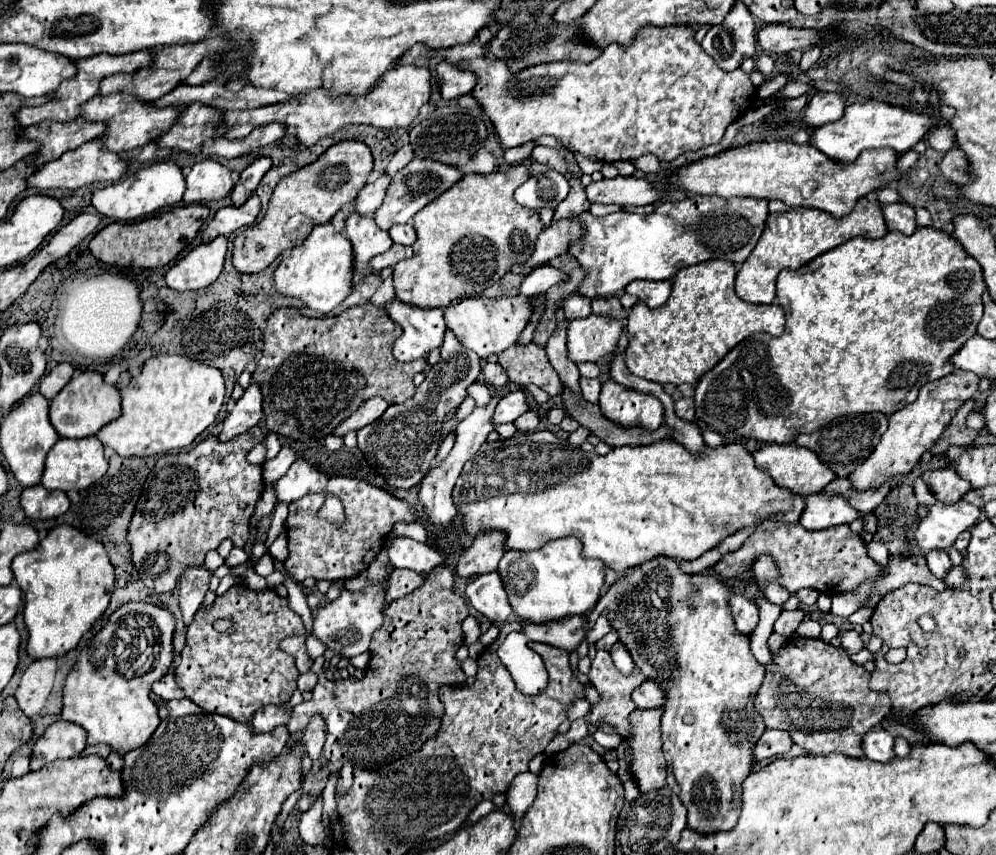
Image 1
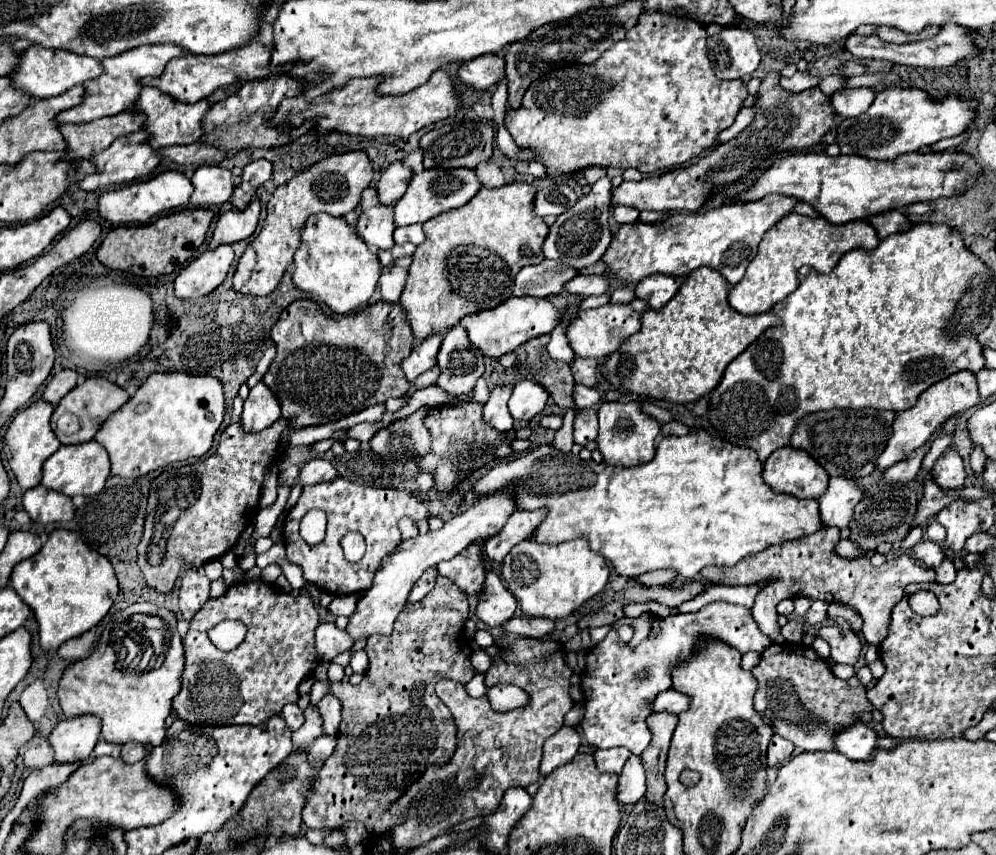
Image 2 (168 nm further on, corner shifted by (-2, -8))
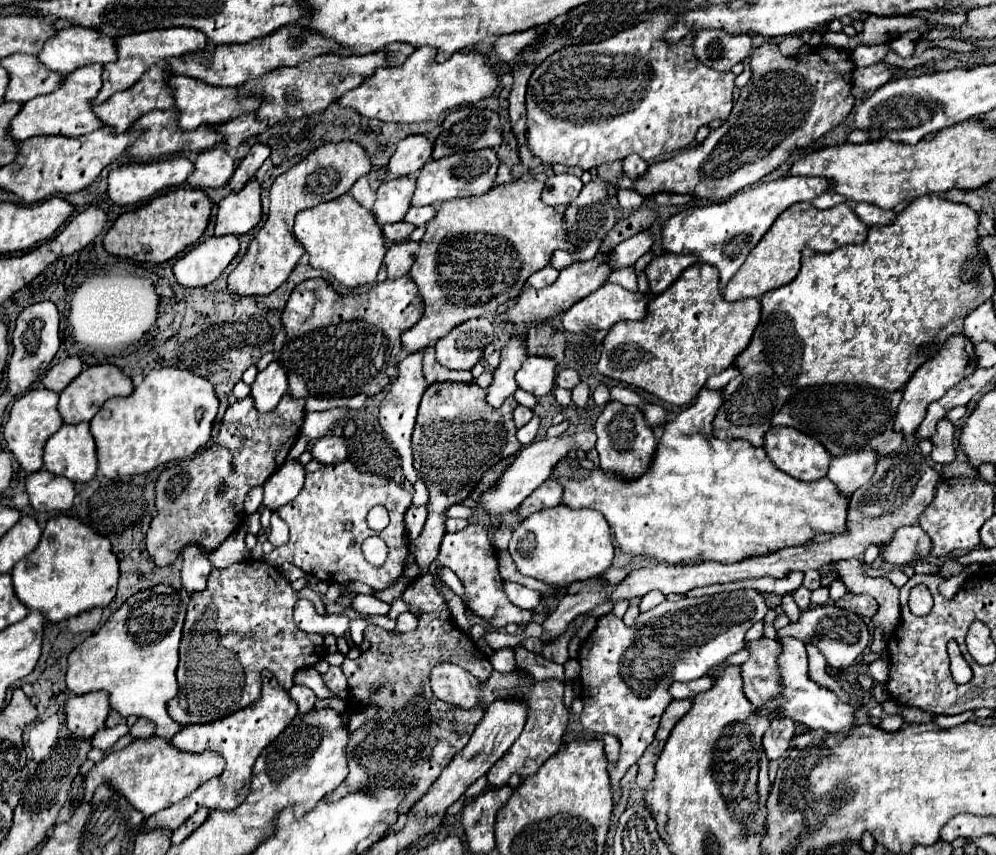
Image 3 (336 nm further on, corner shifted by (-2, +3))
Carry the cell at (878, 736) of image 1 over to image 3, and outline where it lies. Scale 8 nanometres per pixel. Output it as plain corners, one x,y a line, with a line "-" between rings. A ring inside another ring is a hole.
779,638
781,642
781,656
777,658
777,666
779,666
779,676
781,676
781,694
775,696
775,700
769,700
761,710
755,710
757,716
765,716
765,718
773,718
777,716
785,716
797,724
803,724
807,728
823,728
831,734
839,734
839,732
847,732
849,728
855,726
855,718
853,718
853,708
849,704
843,704
835,692
831,692
825,686
815,684
809,678
807,672
807,654
805,654
805,644
795,640
795,638

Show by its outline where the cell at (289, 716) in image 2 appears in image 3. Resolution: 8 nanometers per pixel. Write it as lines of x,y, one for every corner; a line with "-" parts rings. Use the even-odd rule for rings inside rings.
295,684
295,686
289,690
289,694
291,694
291,696
293,696
293,700
297,702
297,706
299,706
299,712
301,712
301,714
305,714
305,712
309,712
309,710
313,710
313,708
315,708
315,694
313,694
313,690
311,690
311,688

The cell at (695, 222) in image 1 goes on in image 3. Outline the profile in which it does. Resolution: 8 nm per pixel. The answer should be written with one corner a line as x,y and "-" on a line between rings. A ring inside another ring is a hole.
785,176
773,182
761,182
755,188
745,188
719,204
707,204
699,208
687,208
669,218
663,226
663,248
675,254
695,254
699,262
711,264
721,274
721,290
727,280
741,268
749,252
757,246
775,218
791,204
809,202
831,188
825,178
811,176

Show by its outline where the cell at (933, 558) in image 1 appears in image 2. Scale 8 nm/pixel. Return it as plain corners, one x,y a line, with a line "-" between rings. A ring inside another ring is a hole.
921,541
921,543
917,543
917,545
913,547
913,553
915,553
917,559
923,559
923,563
925,563
927,567
931,567
931,569
937,569
937,567
943,563
943,559
945,559
943,549
941,549
937,543
931,543
931,541

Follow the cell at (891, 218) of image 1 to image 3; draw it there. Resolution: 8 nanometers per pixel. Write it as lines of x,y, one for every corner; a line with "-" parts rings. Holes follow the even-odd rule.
857,204
855,206
855,214
859,216
859,220
867,226
875,226
875,224
889,224
895,220
895,212
893,210
883,210
883,208
877,208
873,204

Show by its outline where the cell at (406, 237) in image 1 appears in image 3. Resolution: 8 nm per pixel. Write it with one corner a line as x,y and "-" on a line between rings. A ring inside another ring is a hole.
421,206
421,208
411,208
405,216
405,222
411,222
415,226
421,226
421,224
427,224
433,216
435,216
435,206

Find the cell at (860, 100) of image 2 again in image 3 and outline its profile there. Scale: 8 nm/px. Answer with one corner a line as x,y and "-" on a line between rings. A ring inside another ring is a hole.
879,62
867,68
857,68
853,72
853,84
867,90
867,92
875,92
877,88
881,88
883,84
887,84
893,78
895,68
887,62

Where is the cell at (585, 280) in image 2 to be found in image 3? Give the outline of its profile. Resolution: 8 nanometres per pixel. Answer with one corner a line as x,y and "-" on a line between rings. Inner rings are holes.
639,232
639,234
627,238
625,242
621,242
615,248
615,254
611,258
613,268
619,270
619,268
635,264
639,256
643,256
645,252
651,250
651,246
653,246
653,236
649,232

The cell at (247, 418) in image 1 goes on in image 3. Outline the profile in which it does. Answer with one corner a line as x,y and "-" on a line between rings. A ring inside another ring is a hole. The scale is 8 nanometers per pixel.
273,360
265,370
261,370
251,386
251,396
259,412
271,412
285,392
287,392
287,372
279,360

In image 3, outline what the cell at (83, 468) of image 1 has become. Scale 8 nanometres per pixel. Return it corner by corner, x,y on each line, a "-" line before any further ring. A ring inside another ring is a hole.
85,424
61,426
45,444
45,470
73,482
89,482
97,472
95,440

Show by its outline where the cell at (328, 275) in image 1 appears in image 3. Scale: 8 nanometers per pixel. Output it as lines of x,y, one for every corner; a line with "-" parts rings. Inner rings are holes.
351,194
299,212
295,216
295,236
309,252
311,266
329,272
347,288
373,284
387,252
381,226
373,220
373,212
363,208

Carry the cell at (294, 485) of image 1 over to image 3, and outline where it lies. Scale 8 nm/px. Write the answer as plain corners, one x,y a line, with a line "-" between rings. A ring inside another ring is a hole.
323,436
315,442
315,446
311,448
311,454
315,460
323,462
323,464
337,464
347,460
347,438
343,436

